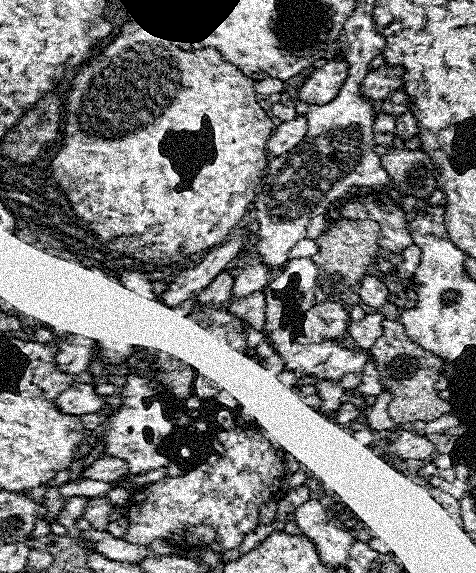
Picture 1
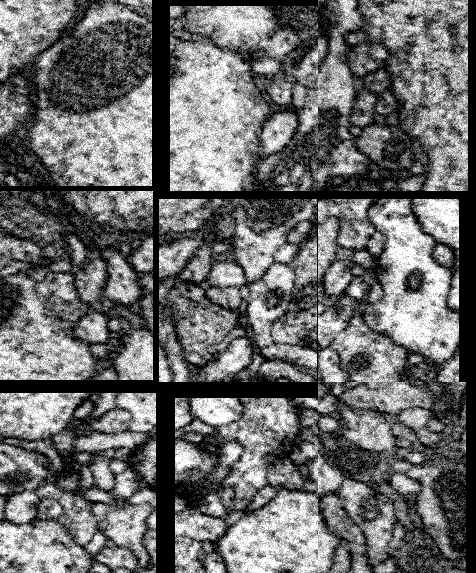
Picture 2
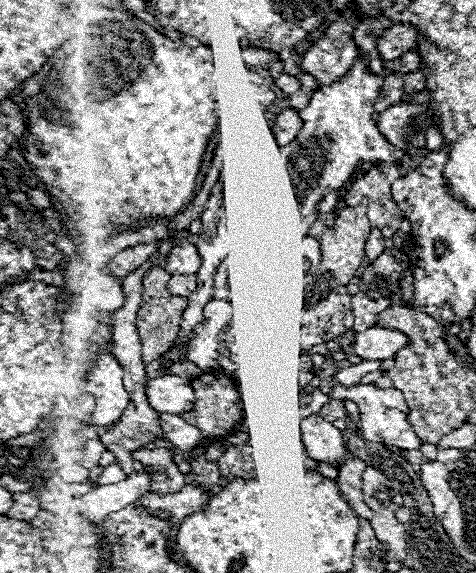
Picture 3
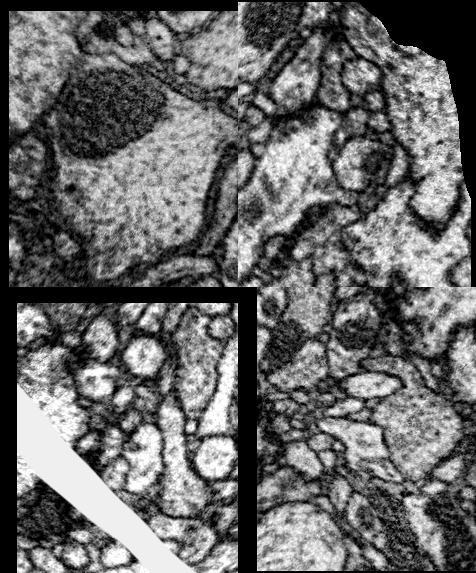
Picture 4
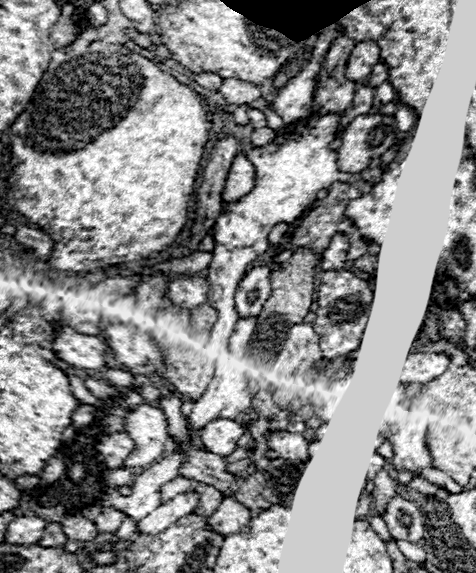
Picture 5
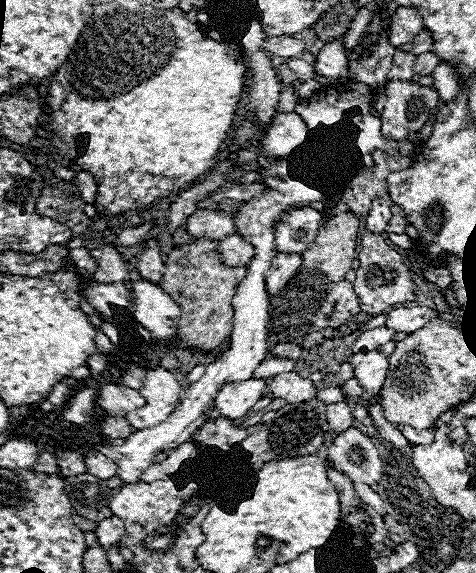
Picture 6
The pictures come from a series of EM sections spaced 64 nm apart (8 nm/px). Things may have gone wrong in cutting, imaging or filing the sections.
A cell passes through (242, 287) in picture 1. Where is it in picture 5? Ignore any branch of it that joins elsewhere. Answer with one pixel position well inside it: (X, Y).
(184, 293)

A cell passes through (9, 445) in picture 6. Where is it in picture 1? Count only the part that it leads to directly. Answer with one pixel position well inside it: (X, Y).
(12, 558)

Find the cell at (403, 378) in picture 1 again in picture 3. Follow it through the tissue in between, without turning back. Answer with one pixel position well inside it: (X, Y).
(440, 390)

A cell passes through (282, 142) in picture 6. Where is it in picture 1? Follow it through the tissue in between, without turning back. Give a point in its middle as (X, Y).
(287, 136)

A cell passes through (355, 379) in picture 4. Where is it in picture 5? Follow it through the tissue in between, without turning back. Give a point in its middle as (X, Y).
(415, 368)

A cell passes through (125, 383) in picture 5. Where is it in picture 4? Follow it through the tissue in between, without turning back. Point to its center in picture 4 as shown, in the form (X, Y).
(125, 398)

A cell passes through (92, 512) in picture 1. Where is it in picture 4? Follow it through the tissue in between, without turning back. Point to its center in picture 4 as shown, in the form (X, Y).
(76, 556)

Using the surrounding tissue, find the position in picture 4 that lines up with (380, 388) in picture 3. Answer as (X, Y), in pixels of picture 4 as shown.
(361, 426)

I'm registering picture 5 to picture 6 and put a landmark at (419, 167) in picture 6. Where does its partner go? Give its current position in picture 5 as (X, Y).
(384, 184)

